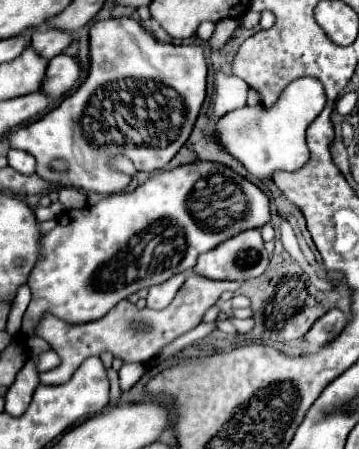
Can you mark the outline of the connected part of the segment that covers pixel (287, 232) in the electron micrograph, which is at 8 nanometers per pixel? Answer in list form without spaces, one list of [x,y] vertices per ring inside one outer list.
[[[281,216],[280,235],[284,248],[300,266],[301,270],[307,274],[307,278],[309,278],[311,284],[316,288],[321,288],[321,290],[329,290],[331,284],[329,284],[327,280],[321,280],[321,278],[318,278],[314,272],[314,268],[308,264],[302,251],[299,249],[294,231],[289,225],[287,218],[284,216]]]

